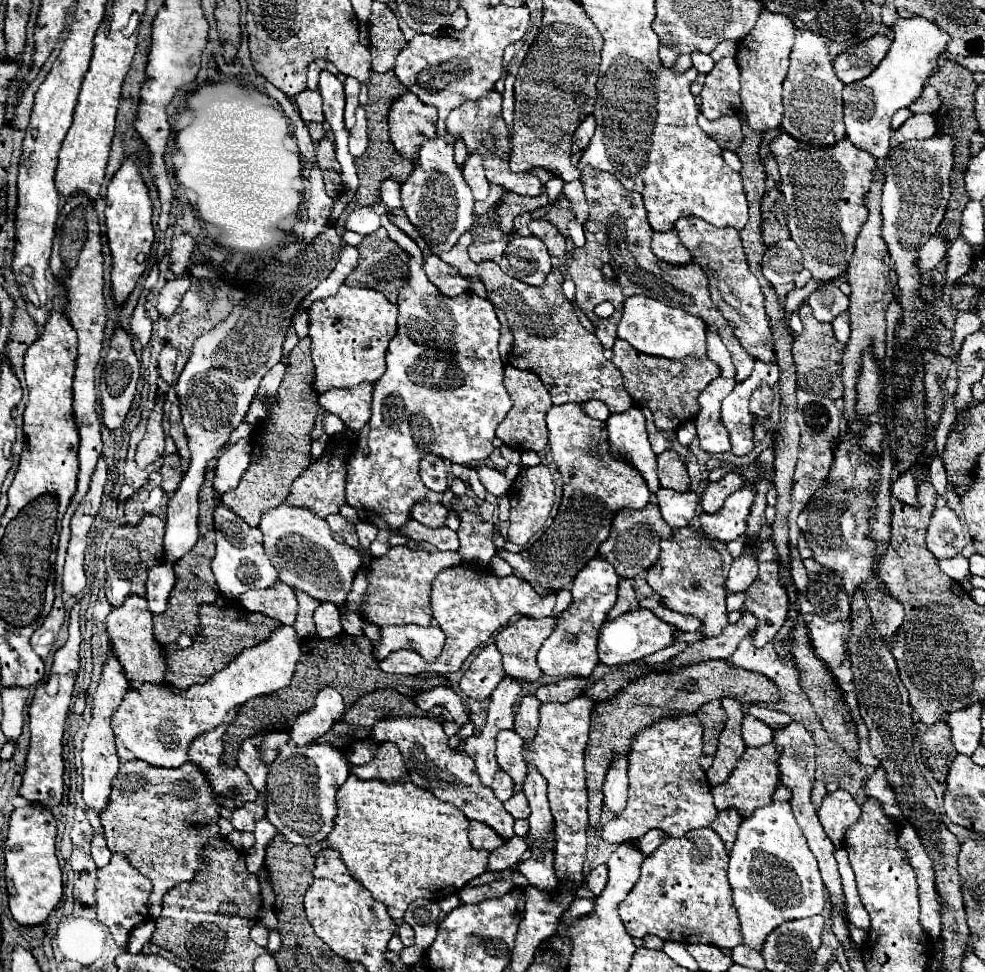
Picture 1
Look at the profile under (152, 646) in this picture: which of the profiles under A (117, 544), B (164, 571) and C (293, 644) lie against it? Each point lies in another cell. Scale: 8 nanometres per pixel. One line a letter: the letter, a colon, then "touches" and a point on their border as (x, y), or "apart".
A: touches (129, 595)
B: touches (147, 606)
C: touches (145, 684)

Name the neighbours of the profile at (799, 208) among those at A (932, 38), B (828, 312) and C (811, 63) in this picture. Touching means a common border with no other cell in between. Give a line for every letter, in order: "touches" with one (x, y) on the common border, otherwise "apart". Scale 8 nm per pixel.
A: touches (861, 149)
B: touches (830, 281)
C: touches (807, 143)

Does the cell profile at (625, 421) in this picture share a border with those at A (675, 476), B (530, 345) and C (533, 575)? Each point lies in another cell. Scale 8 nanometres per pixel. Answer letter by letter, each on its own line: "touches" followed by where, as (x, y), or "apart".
A: touches (657, 474)
B: touches (622, 412)
C: touches (624, 460)

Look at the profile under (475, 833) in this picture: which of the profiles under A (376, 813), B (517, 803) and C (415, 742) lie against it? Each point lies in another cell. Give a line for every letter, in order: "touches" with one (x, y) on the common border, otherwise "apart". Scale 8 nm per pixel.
A: touches (470, 842)
B: apart
C: touches (489, 827)

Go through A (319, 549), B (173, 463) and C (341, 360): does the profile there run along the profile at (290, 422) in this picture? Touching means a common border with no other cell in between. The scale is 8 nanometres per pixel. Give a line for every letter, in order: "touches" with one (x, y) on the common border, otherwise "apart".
A: touches (268, 510)
B: apart
C: touches (312, 365)

